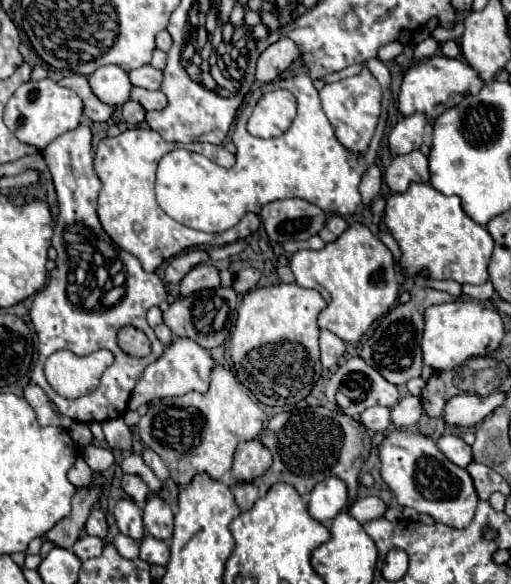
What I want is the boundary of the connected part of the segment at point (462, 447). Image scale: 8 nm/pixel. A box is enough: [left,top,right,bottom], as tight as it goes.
[438,434,472,468]

